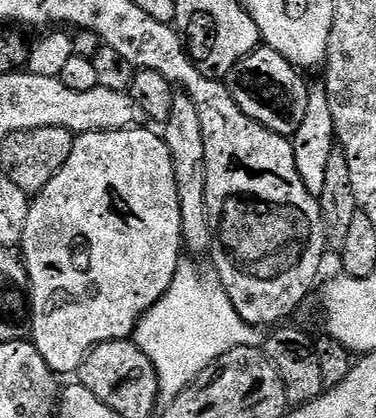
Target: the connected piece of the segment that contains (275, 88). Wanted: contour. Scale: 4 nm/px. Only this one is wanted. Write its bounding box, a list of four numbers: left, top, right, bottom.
[226,47,309,138]

